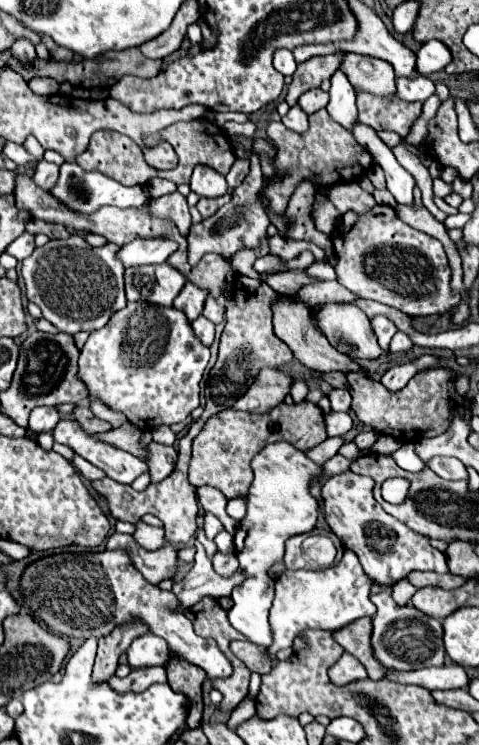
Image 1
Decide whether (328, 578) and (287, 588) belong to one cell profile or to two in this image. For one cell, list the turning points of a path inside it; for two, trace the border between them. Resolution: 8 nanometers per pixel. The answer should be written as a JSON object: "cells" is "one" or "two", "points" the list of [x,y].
{"cells":"one","points":[[308,594]]}

